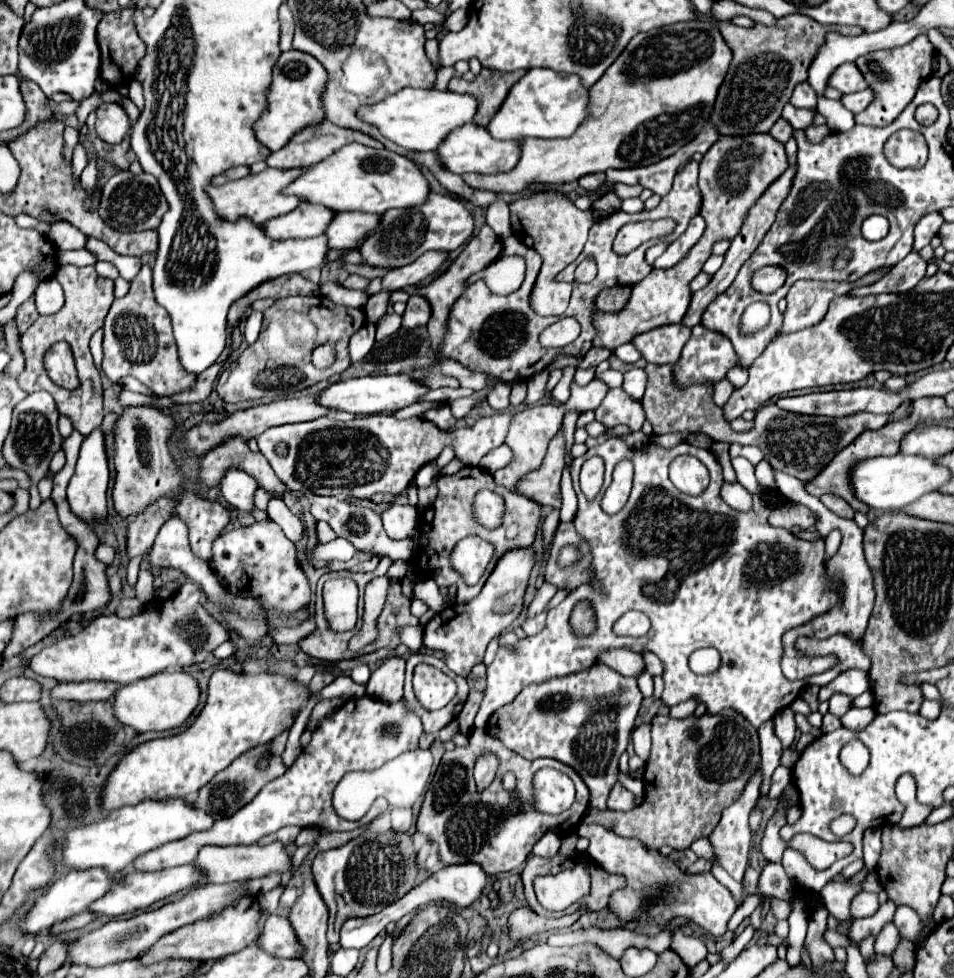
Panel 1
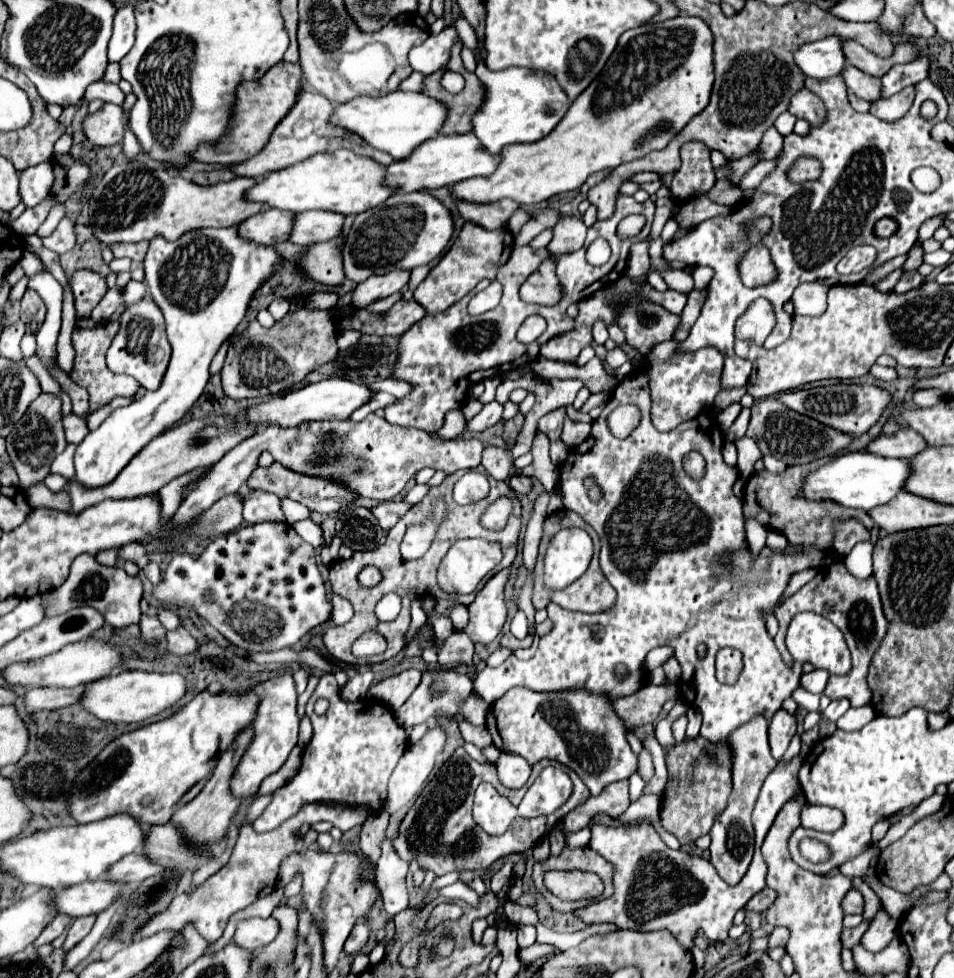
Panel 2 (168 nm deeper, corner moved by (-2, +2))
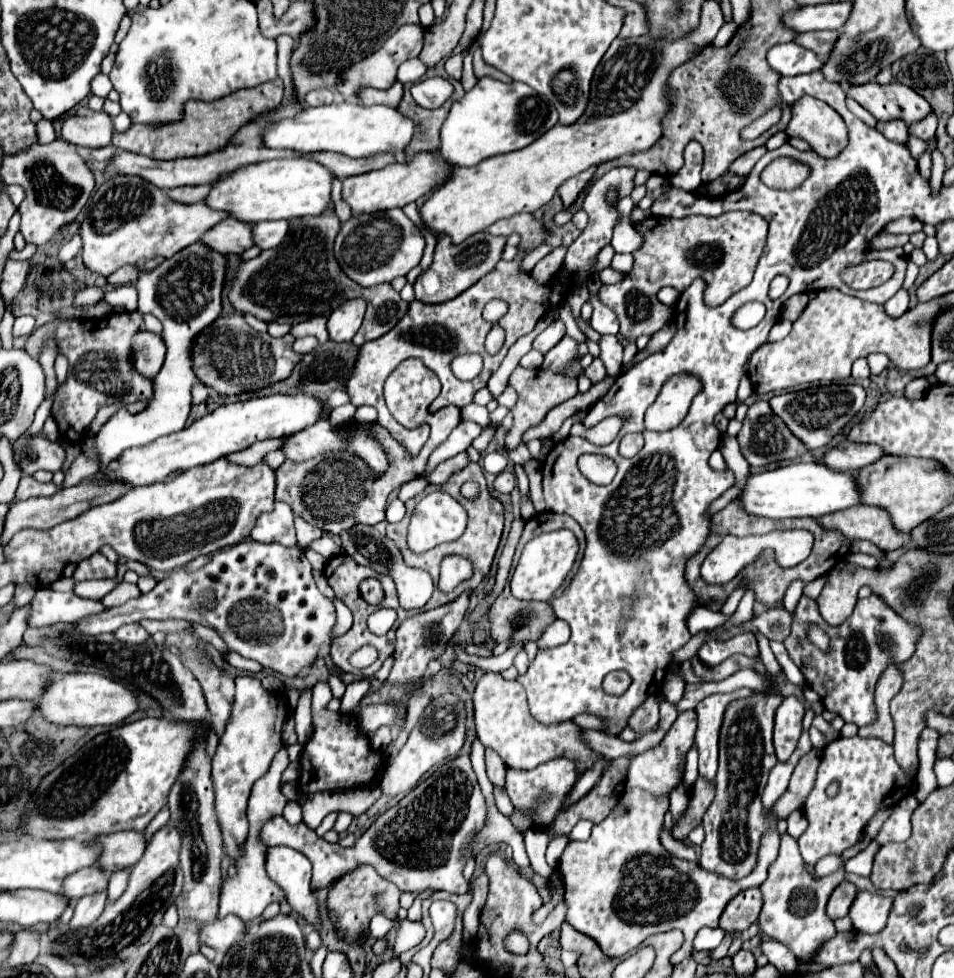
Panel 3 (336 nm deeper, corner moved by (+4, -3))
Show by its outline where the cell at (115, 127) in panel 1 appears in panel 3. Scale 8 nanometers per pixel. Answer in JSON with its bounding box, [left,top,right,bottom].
[62,107,114,149]

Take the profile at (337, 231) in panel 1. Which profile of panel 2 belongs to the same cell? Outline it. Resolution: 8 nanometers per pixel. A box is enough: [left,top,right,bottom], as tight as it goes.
[288,210,344,246]

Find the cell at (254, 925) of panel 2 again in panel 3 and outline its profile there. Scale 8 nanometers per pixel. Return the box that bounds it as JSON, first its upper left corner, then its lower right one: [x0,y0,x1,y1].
[200,915,246,955]

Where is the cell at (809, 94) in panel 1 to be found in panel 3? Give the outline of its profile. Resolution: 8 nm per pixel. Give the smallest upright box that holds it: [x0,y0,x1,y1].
[786,97,846,157]

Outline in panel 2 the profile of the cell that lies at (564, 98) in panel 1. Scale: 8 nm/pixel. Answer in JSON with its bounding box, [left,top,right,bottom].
[472,64,570,154]

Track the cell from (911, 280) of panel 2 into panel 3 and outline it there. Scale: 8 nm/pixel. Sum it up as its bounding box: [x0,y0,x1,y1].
[884,289,910,317]

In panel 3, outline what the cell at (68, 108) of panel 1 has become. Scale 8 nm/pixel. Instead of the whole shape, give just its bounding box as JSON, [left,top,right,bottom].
[90,73,112,99]

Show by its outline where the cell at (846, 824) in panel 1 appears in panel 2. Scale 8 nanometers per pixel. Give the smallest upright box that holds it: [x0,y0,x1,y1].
[802,804,844,832]

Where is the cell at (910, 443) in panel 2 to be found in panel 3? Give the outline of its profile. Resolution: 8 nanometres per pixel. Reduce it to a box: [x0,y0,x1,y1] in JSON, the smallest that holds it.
[824,441,884,471]

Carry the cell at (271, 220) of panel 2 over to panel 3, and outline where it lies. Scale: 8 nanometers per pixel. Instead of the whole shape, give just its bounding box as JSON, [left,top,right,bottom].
[200,217,254,255]

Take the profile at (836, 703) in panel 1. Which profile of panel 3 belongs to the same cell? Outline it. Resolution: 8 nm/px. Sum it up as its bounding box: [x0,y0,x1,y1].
[782,595,920,727]

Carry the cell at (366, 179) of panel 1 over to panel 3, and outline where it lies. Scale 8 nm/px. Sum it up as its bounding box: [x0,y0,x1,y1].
[206,159,334,223]

